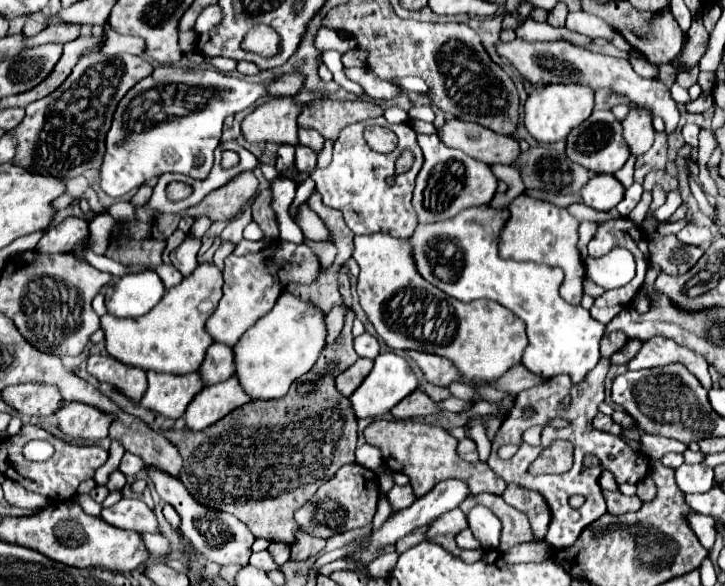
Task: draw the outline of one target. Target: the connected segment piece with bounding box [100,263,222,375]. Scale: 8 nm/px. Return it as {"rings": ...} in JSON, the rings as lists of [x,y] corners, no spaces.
{"rings":[[[202,263],[192,275],[184,277],[178,287],[166,291],[162,301],[144,317],[138,319],[118,319],[112,315],[100,317],[106,351],[120,363],[140,367],[144,371],[172,375],[194,373],[198,371],[204,359],[206,347],[212,345],[210,335],[204,331],[204,323],[214,313],[220,297],[222,297],[220,269],[214,263]]]}

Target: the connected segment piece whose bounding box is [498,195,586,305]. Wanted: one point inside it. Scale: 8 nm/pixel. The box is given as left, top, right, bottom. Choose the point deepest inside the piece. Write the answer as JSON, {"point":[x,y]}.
{"point":[537,231]}

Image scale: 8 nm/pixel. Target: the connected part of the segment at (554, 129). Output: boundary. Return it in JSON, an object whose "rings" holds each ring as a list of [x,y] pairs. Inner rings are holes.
{"rings":[[[544,85],[534,89],[524,103],[526,131],[540,143],[564,141],[572,127],[580,125],[594,107],[594,91],[586,85]]]}

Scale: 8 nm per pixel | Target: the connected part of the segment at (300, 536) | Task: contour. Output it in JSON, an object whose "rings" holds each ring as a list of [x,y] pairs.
{"rings":[[[298,529],[296,531],[296,541],[292,543],[292,551],[290,551],[290,559],[294,561],[304,561],[310,557],[310,549],[316,549],[316,547],[322,547],[324,545],[324,539],[318,539],[318,537],[312,537],[308,535],[306,531]]]}

